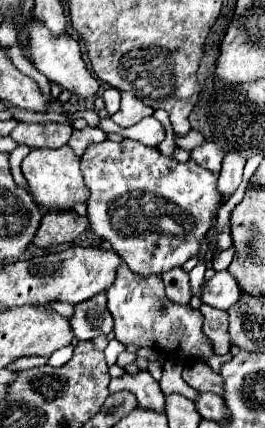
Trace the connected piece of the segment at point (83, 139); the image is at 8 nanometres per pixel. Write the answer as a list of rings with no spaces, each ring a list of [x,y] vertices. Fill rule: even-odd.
[[[85,127],[85,129],[81,129],[81,131],[73,131],[73,135],[71,135],[71,139],[69,139],[69,145],[71,145],[71,149],[75,149],[75,153],[79,153],[79,157],[81,157],[89,145],[101,143],[101,141],[105,141],[105,137],[107,137],[107,135],[105,135],[101,129],[97,129],[97,127]]]

